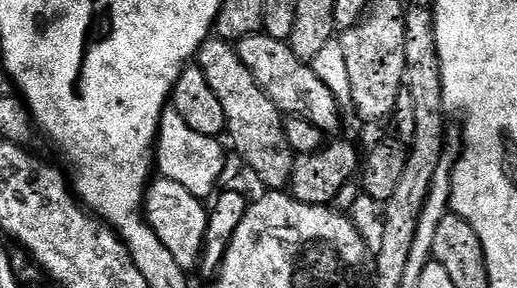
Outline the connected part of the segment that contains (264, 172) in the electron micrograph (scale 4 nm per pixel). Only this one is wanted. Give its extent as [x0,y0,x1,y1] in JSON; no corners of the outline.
[197,36,297,190]

